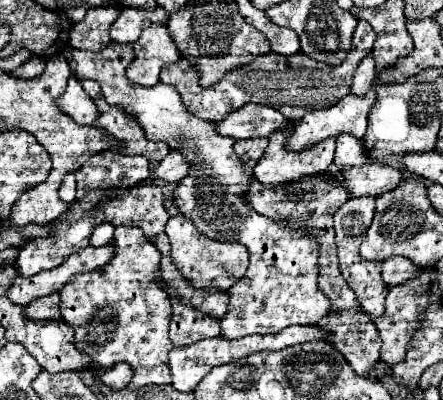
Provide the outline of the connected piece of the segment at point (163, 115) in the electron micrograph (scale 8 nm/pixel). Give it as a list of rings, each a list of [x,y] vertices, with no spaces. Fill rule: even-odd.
[[[111,42],[105,50],[101,52],[91,52],[91,50],[75,50],[75,48],[67,48],[65,52],[67,62],[73,70],[73,74],[77,78],[91,78],[95,82],[99,82],[103,96],[107,100],[109,106],[121,106],[125,110],[125,114],[133,120],[139,122],[139,126],[145,130],[145,138],[153,140],[153,142],[165,142],[171,150],[179,150],[183,154],[183,158],[187,158],[187,164],[193,168],[199,168],[199,178],[207,178],[207,184],[199,184],[199,192],[175,192],[175,202],[177,204],[185,204],[185,206],[197,206],[199,208],[179,208],[179,212],[183,216],[187,216],[195,228],[205,234],[211,240],[219,240],[219,242],[239,242],[243,246],[247,246],[249,250],[249,266],[245,276],[233,284],[233,288],[229,288],[229,310],[227,314],[219,320],[221,326],[221,336],[227,340],[235,340],[235,338],[243,338],[249,334],[275,334],[287,326],[293,324],[315,324],[317,320],[325,318],[331,314],[331,306],[327,296],[317,288],[317,277],[319,273],[318,267],[318,243],[315,238],[311,238],[307,234],[307,226],[305,224],[289,224],[289,222],[273,222],[271,218],[255,212],[245,196],[249,192],[249,184],[253,178],[253,170],[247,170],[247,166],[243,166],[243,162],[239,162],[239,156],[235,156],[233,152],[233,138],[225,138],[221,134],[215,132],[215,124],[209,120],[201,120],[191,116],[181,98],[179,92],[175,90],[175,86],[157,82],[155,86],[135,86],[129,82],[125,70],[131,64],[131,58],[135,58],[133,54],[133,46],[131,44],[119,44],[119,42]],[[209,178],[215,180],[215,184],[209,184]],[[207,200],[211,202],[213,208],[205,208],[203,204],[207,204]]]

